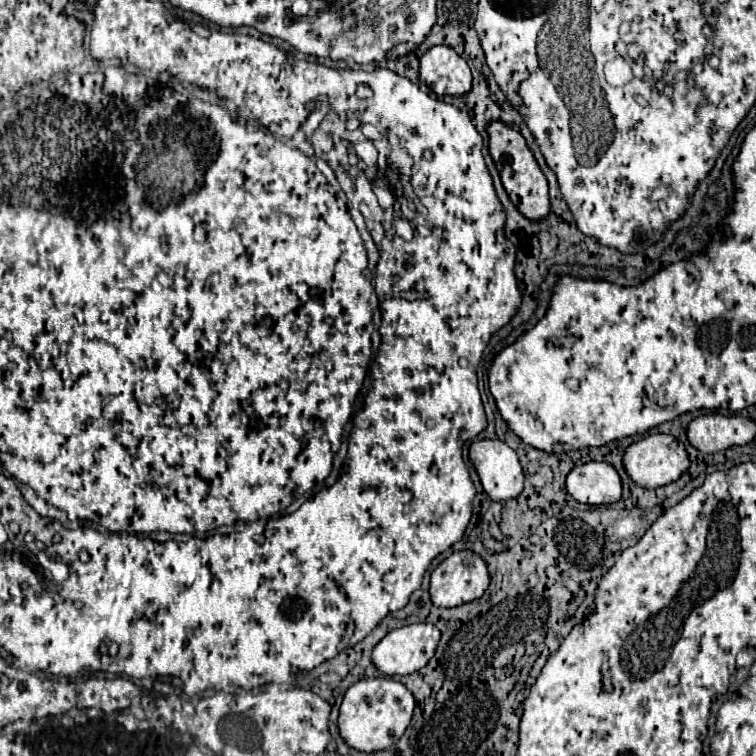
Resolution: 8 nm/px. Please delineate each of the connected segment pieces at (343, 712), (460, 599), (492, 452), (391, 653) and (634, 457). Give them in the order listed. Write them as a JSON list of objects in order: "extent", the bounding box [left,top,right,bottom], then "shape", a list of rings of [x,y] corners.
[{"extent":[338,677,414,753],"shape":[[[376,677],[362,679],[348,687],[344,695],[344,705],[340,705],[338,731],[348,747],[362,753],[376,753],[392,747],[406,731],[414,711],[412,693],[396,679]]]},{"extent":[430,551,488,607],"shape":[[[456,551],[432,571],[430,599],[436,607],[458,607],[482,597],[488,583],[486,563],[472,551]]]},{"extent":[470,441,524,501],"shape":[[[472,441],[470,461],[492,501],[506,501],[520,495],[524,473],[516,451],[510,449],[504,441]]]},{"extent":[372,623,440,675],"shape":[[[414,623],[390,631],[372,651],[372,663],[384,675],[410,675],[434,655],[440,631],[428,623]]]},{"extent":[624,433,690,489],"shape":[[[664,433],[646,435],[644,439],[632,443],[630,447],[626,447],[626,451],[624,451],[624,469],[626,469],[628,477],[636,485],[646,487],[646,489],[664,487],[664,485],[676,481],[688,467],[690,467],[688,453],[686,453],[684,445],[672,435],[664,435]]]}]

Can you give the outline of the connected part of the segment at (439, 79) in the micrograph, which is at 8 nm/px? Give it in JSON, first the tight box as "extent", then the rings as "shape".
{"extent":[420,47,472,95],"shape":[[[432,47],[420,59],[420,79],[436,95],[464,95],[472,89],[468,63],[452,47]]]}

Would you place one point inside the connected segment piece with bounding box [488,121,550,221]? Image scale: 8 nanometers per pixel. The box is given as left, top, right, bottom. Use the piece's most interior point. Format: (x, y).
(524, 182)

